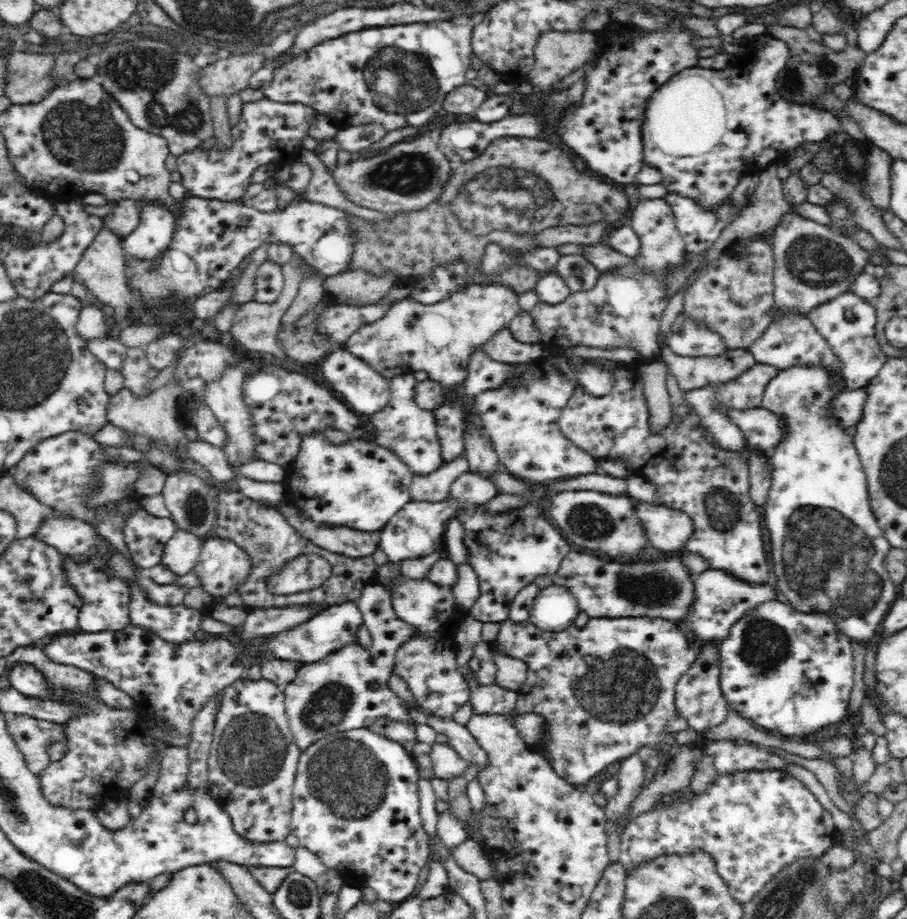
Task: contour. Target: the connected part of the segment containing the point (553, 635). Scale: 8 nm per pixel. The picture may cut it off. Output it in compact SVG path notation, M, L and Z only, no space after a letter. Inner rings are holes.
M647 616L595 617L589 618L588 623L584 627L578 628L571 625L568 629L564 629L563 632L545 632L532 623L522 627L522 625L514 624L514 621L508 619L500 623L500 632L496 640L493 641L493 644L502 653L520 660L524 659L524 662L526 662L527 679L522 685L522 691L517 693L517 702L513 708L513 712L515 714L534 713L544 716L544 719L546 719L544 748L541 748L539 744L532 745L532 748L550 760L558 776L566 779L570 784L575 786L578 784L587 784L586 780L590 780L592 776L596 776L598 772L602 772L606 766L610 766L612 762L617 760L622 761L628 758L628 756L636 754L636 751L643 745L648 745L658 752L661 750L661 754L663 754L672 745L676 744L675 734L688 728L689 724L686 724L684 719L677 715L674 696L676 696L677 680L680 680L680 677L686 672L692 661L696 660L698 649L692 644L690 638L683 630L672 622L669 622L669 620L665 620L665 618L650 618Z

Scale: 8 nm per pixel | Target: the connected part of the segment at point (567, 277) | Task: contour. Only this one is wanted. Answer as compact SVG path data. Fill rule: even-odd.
M561 255L556 264L556 270L572 293L591 290L601 274L601 271L584 255Z

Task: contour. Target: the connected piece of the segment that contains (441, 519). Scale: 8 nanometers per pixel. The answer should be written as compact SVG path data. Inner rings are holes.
M467 467L449 488L445 499L442 500L412 500L409 499L398 512L380 530L379 548L386 553L388 562L392 565L399 565L403 562L432 555L444 540L444 530L448 520L456 518L458 514L468 511L471 507L483 506L494 498L494 485L472 486L472 471Z

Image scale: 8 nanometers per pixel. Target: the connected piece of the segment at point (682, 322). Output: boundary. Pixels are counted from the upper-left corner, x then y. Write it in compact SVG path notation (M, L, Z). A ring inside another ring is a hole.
M681 313L671 329L672 334L667 338L666 344L679 356L720 356L720 353L728 350L717 332L699 326Z

